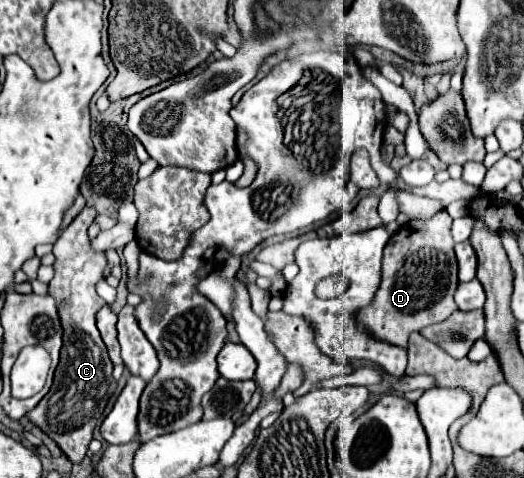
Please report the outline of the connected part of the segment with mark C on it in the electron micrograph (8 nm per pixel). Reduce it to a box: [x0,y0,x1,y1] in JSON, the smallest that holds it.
[28,208,116,462]

